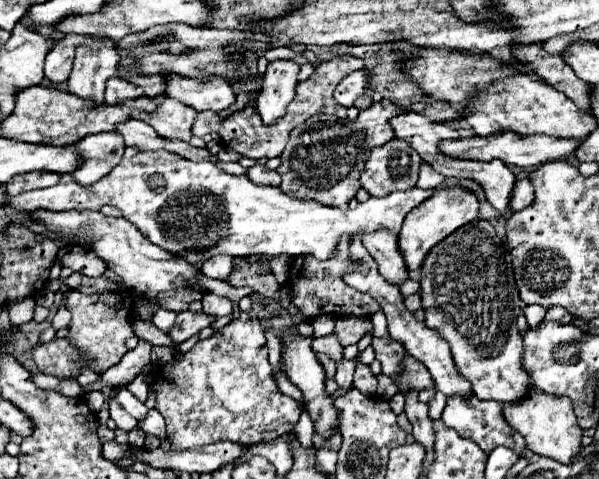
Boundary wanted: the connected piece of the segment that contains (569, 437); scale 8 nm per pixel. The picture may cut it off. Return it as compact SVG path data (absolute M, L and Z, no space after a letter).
M530 387L530 395L526 395L524 399L518 399L516 403L514 401L504 403L502 411L504 411L504 417L510 423L510 427L514 427L518 433L524 435L526 445L532 453L556 459L560 463L570 463L570 459L578 451L582 451L582 445L580 445L582 429L574 415L572 401L568 397L548 395L548 393L542 393L540 389Z

